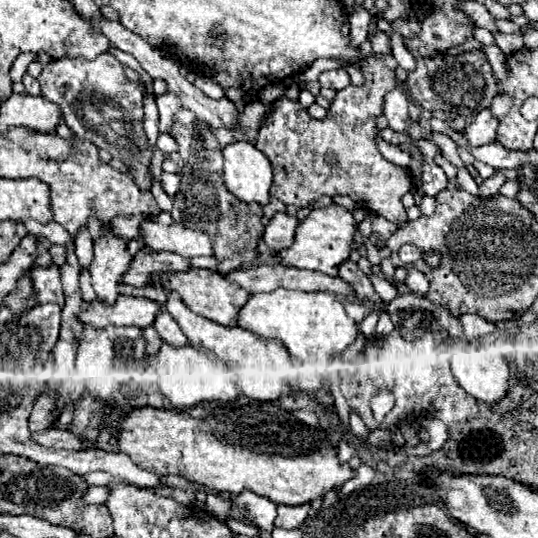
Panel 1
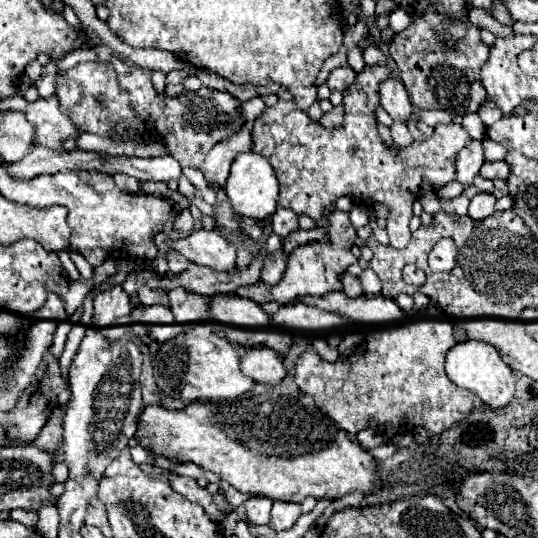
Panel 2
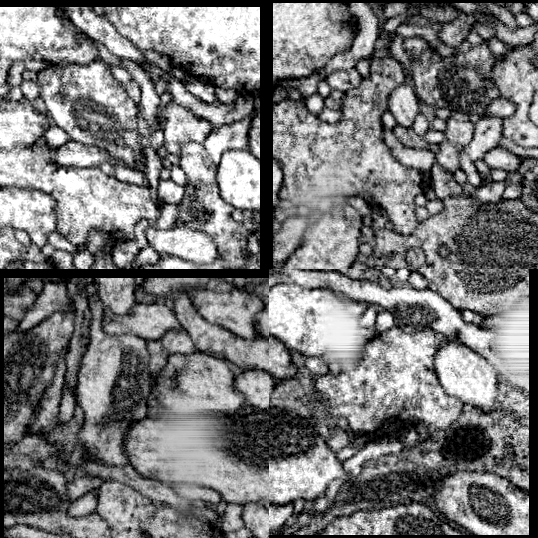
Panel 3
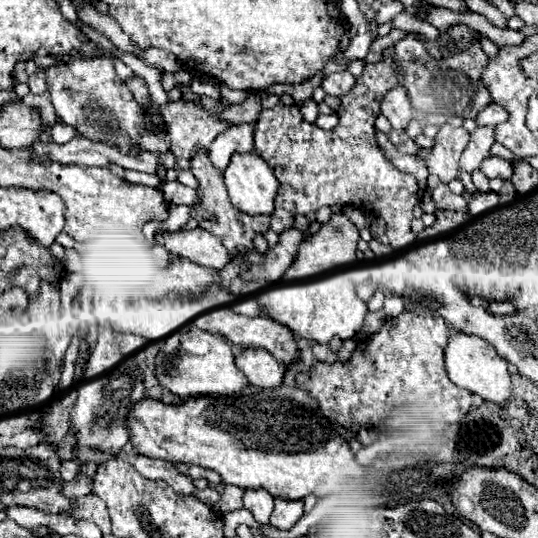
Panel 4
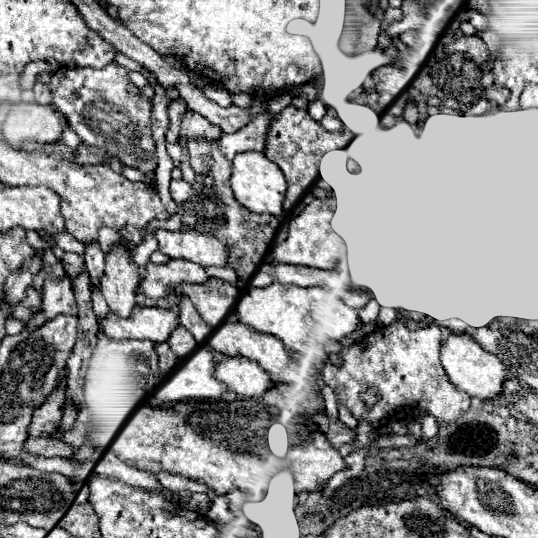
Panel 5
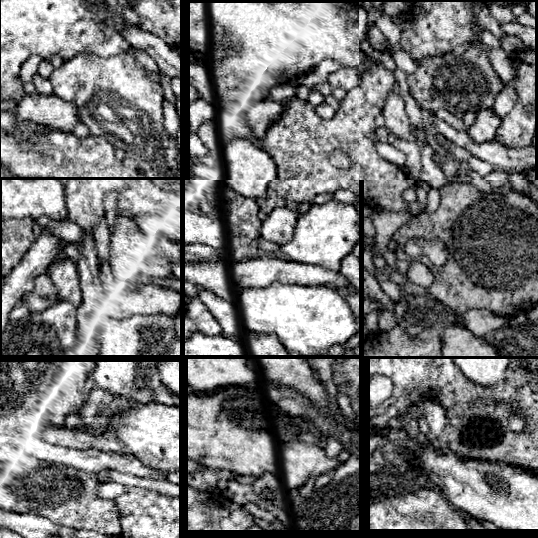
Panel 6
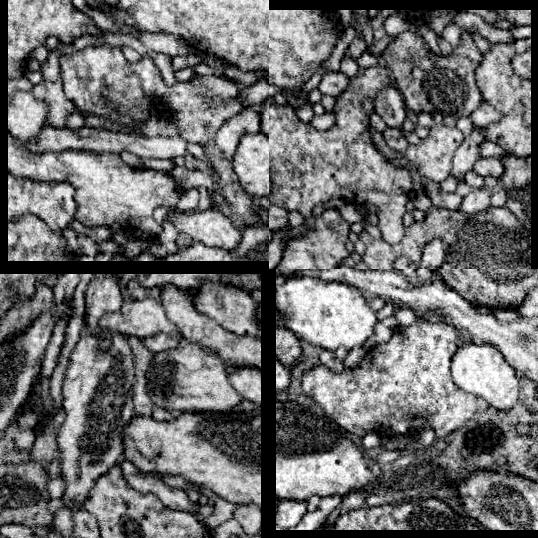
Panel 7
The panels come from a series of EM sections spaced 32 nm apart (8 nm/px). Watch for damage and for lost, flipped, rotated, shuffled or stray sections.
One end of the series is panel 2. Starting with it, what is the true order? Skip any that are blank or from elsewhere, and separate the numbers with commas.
2, 7, 4, 3, 5, 1, 6

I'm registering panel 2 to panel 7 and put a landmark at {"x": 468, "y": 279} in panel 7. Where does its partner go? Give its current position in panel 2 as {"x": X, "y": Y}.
{"x": 462, "y": 302}

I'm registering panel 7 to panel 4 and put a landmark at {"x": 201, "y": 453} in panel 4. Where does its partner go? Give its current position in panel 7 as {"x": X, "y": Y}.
{"x": 191, "y": 469}

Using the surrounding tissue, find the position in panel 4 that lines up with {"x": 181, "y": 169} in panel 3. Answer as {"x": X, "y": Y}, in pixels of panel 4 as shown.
{"x": 189, "y": 170}

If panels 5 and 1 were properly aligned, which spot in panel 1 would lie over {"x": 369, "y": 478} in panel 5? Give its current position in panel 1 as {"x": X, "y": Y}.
{"x": 380, "y": 487}

